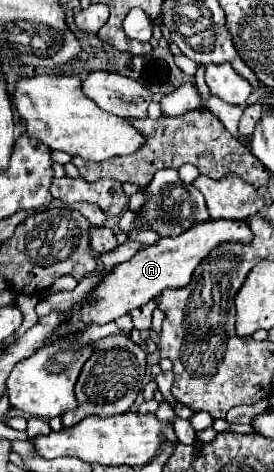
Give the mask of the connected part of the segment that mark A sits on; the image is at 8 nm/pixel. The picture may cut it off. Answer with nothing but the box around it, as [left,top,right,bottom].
[56,220,252,336]

